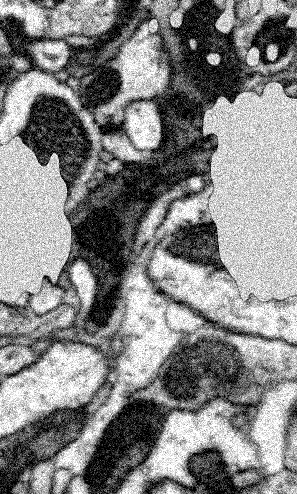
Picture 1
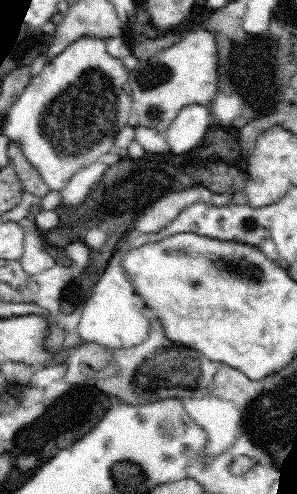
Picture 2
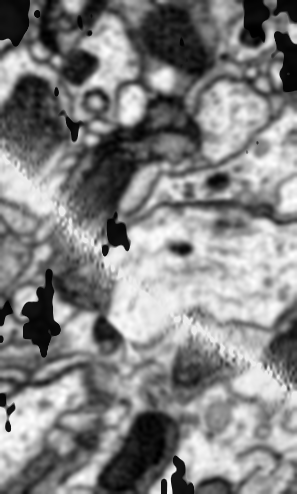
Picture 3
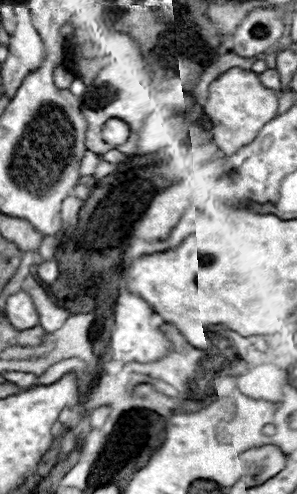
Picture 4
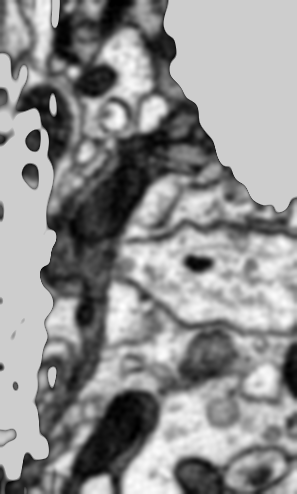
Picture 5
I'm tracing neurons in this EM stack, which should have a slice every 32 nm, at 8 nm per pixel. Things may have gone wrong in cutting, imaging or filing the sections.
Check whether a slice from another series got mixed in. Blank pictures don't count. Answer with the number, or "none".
none

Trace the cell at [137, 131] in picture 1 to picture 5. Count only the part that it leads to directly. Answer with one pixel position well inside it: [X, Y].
[154, 110]

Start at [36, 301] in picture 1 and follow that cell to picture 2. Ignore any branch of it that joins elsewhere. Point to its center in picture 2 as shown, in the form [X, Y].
[34, 261]

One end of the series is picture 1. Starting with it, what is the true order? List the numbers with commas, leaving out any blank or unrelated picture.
1, 2, 3, 4, 5

